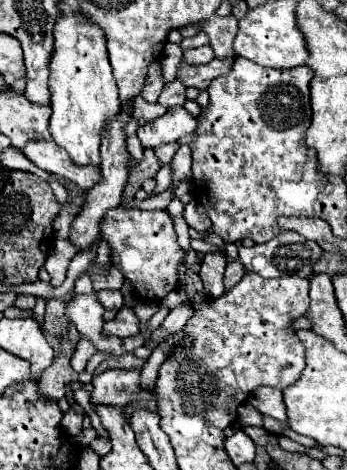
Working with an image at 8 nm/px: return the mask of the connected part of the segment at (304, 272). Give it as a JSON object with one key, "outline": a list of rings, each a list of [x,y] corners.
{"outline":[[[284,231],[280,237],[274,237],[272,241],[264,245],[254,247],[240,247],[238,259],[246,267],[246,271],[254,271],[262,277],[282,277],[282,275],[298,275],[298,277],[310,277],[314,263],[322,257],[322,249],[316,241],[308,241],[306,237],[298,235],[296,231]]]}

